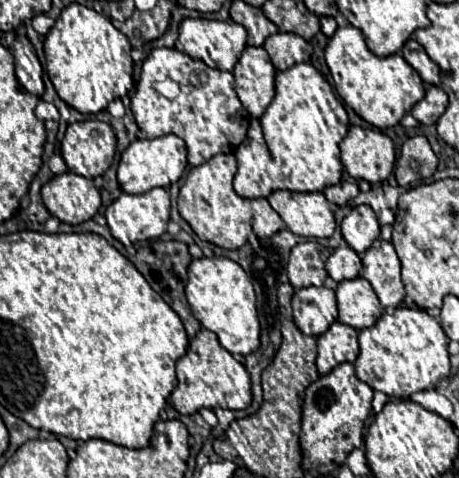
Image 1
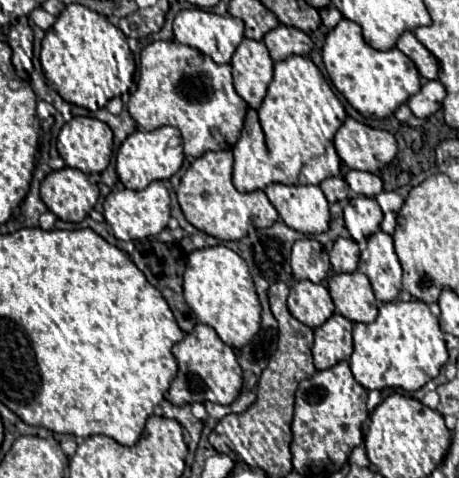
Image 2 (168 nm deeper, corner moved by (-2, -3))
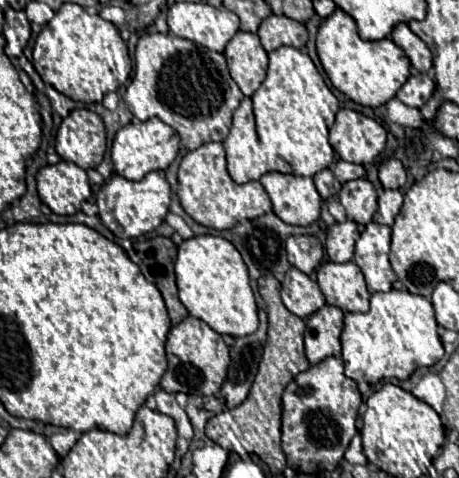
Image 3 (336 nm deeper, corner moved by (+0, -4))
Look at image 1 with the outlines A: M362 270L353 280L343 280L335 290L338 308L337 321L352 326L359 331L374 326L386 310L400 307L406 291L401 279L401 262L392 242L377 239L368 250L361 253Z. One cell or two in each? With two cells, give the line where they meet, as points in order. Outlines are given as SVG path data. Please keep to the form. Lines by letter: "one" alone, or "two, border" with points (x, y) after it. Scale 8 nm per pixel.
A: two, border (359, 275), (371, 285), (379, 299), (379, 304), (385, 310)

